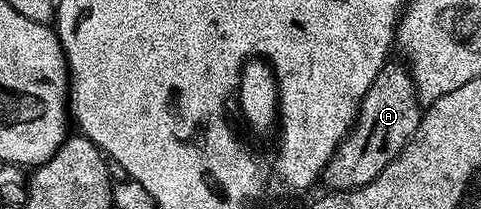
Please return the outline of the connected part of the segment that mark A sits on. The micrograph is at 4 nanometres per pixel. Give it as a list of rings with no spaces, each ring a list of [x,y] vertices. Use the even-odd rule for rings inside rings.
[[[387,63],[380,74],[376,74],[376,82],[368,90],[368,94],[362,100],[358,108],[358,119],[347,136],[342,139],[342,144],[334,152],[330,164],[322,171],[322,180],[327,184],[327,189],[347,192],[349,188],[359,188],[368,182],[372,182],[404,150],[404,146],[416,134],[416,130],[422,121],[424,111],[423,101],[418,99],[418,91],[414,85],[414,77],[405,63]]]

